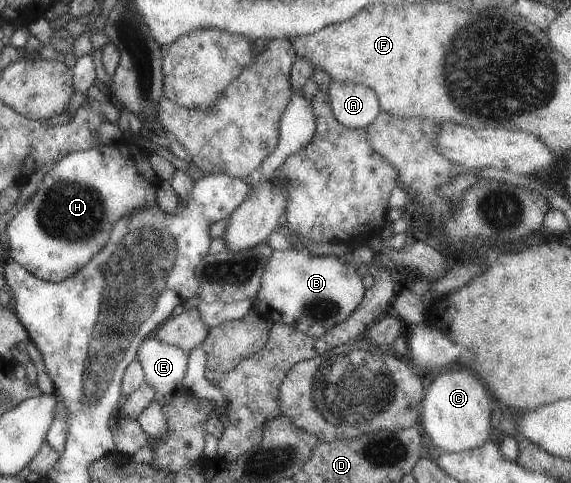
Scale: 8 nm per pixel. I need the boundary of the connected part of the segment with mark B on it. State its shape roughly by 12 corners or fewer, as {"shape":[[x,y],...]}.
{"shape":[[272,251],[252,312],[312,339],[365,289],[332,255]]}

